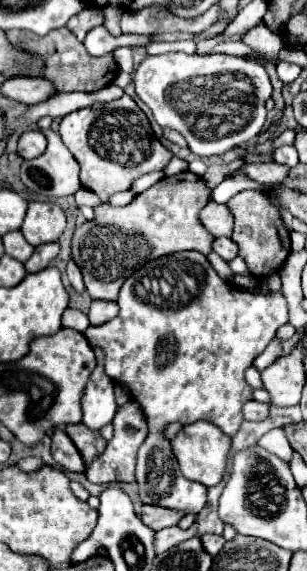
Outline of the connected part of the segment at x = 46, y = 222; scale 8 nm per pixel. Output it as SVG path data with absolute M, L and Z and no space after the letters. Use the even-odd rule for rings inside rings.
M30 202L22 234L32 246L56 242L66 228L66 214L54 202Z

